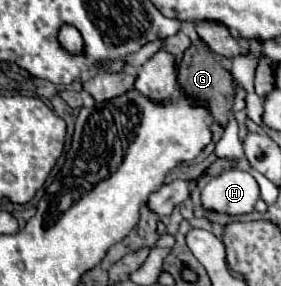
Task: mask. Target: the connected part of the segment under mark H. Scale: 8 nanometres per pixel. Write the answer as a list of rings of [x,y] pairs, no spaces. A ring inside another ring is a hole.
[[[228,170],[218,178],[212,178],[200,194],[202,208],[230,216],[250,214],[258,198],[260,190],[256,180],[244,170]]]

